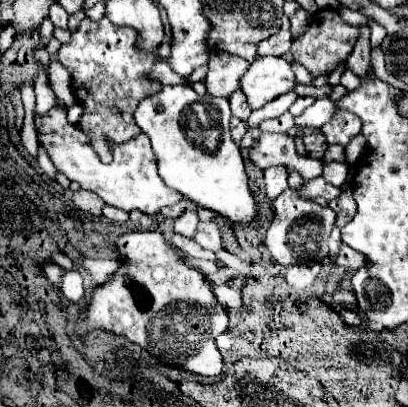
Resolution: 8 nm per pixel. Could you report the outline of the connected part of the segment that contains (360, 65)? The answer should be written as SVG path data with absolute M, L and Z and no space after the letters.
M361 25L359 31L361 31L361 39L357 39L355 49L349 55L349 59L347 59L347 67L351 67L351 71L355 75L361 75L361 73L367 71L369 51L371 51L371 47L369 47L369 27L367 25Z

